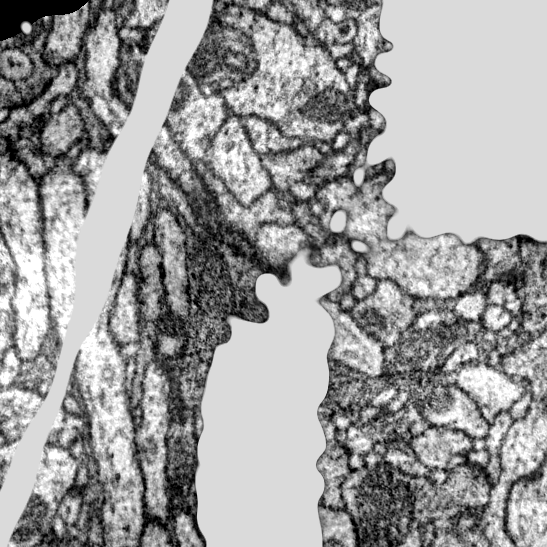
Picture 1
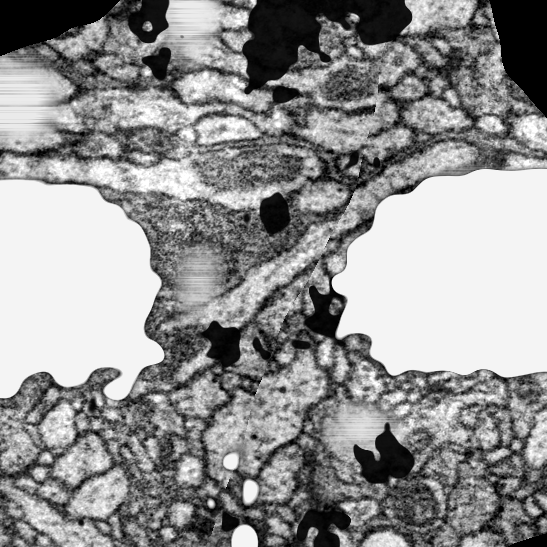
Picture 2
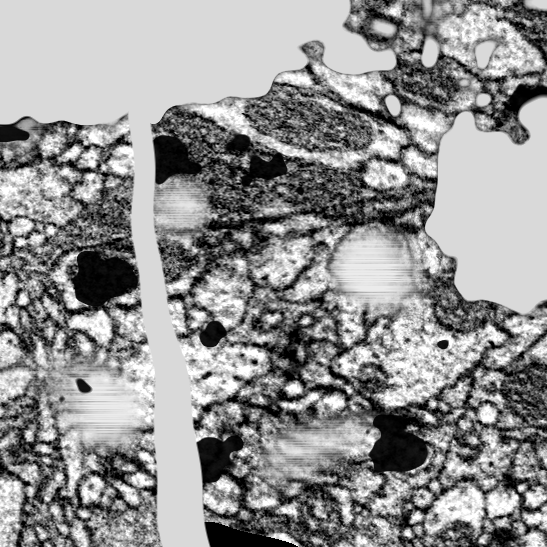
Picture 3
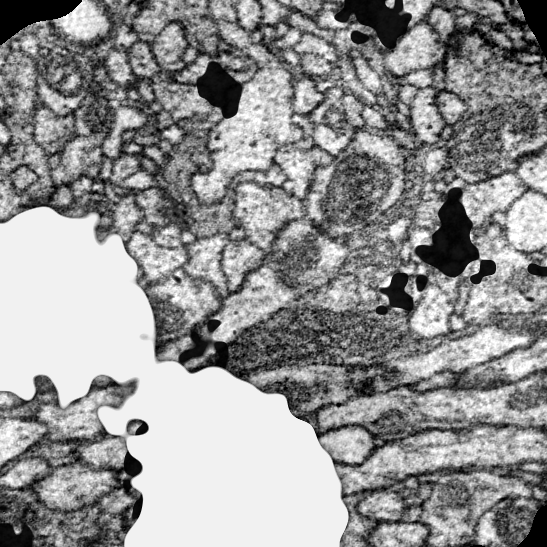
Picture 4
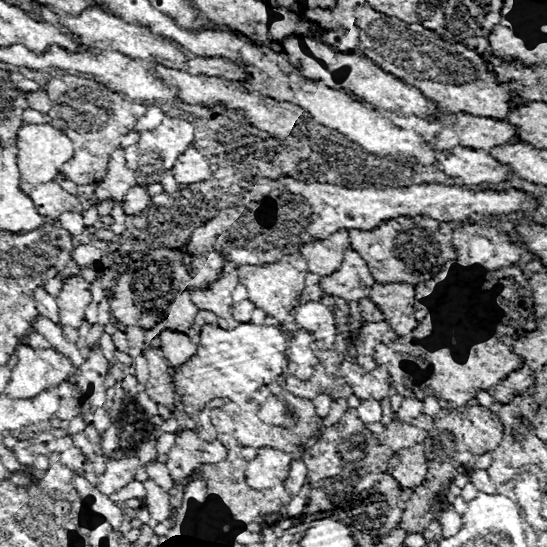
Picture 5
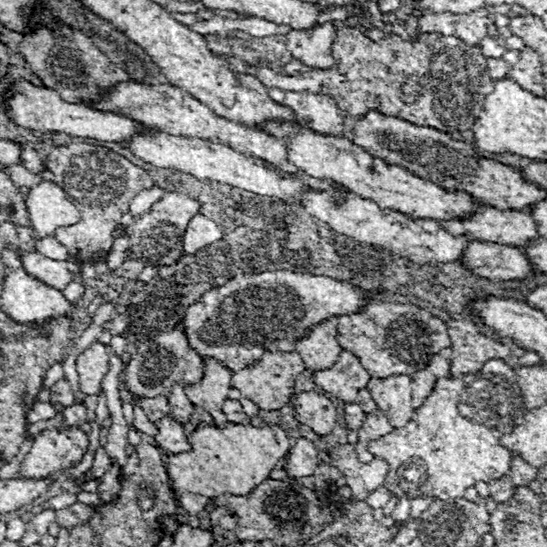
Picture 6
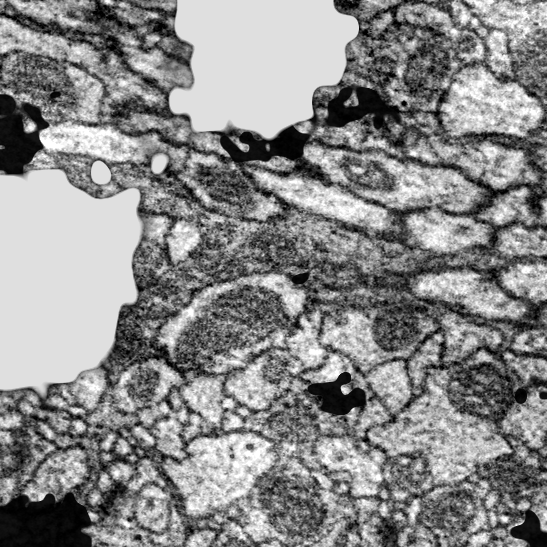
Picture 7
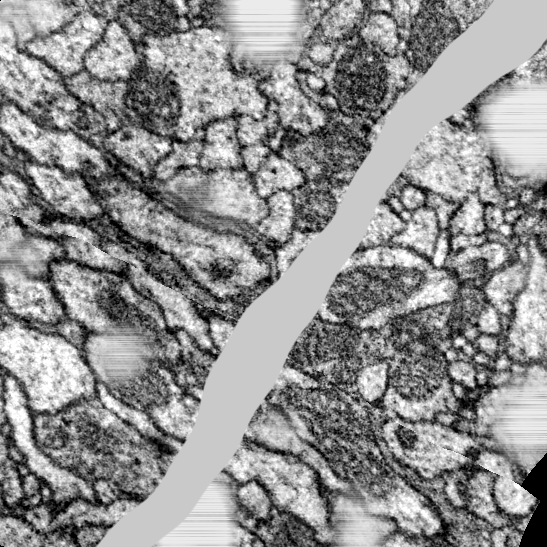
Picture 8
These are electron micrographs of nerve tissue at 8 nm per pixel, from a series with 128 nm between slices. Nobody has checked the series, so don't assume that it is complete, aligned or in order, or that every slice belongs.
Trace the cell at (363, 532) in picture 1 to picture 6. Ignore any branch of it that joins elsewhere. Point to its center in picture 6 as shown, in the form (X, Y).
(35, 350)

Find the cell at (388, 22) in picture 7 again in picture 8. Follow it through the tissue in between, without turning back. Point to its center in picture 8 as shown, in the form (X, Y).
(105, 490)

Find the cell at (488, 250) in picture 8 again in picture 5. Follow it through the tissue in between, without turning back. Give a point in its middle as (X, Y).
(159, 286)

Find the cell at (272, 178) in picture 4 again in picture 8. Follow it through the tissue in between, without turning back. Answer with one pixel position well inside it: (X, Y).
(412, 196)

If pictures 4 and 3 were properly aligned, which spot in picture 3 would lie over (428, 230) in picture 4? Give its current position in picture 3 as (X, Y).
(63, 201)

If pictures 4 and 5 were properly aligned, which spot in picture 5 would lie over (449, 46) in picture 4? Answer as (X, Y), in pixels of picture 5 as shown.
(14, 347)

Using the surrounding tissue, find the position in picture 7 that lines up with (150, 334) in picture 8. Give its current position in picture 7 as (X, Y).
(386, 182)

